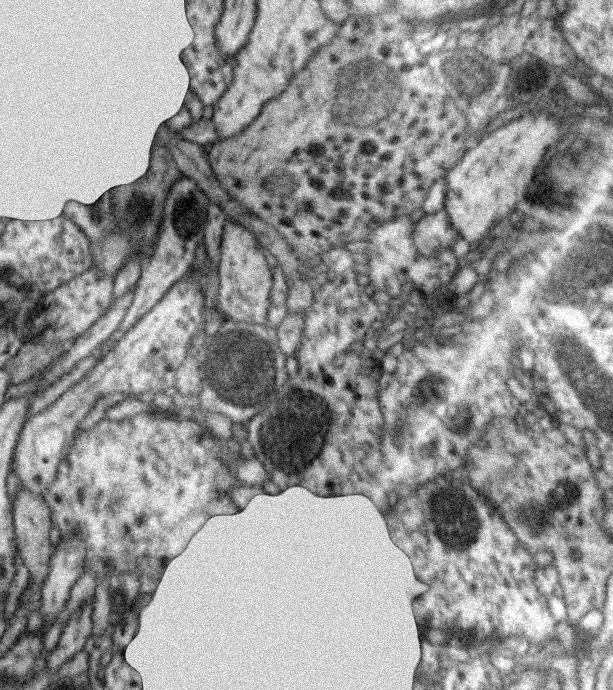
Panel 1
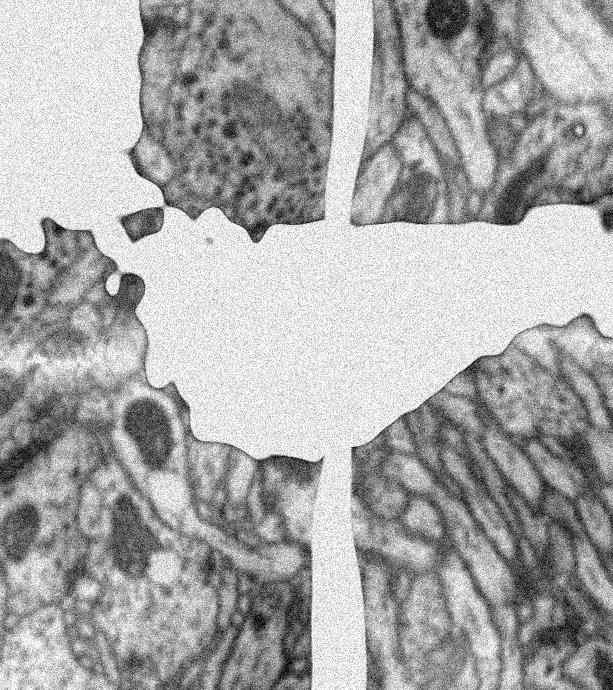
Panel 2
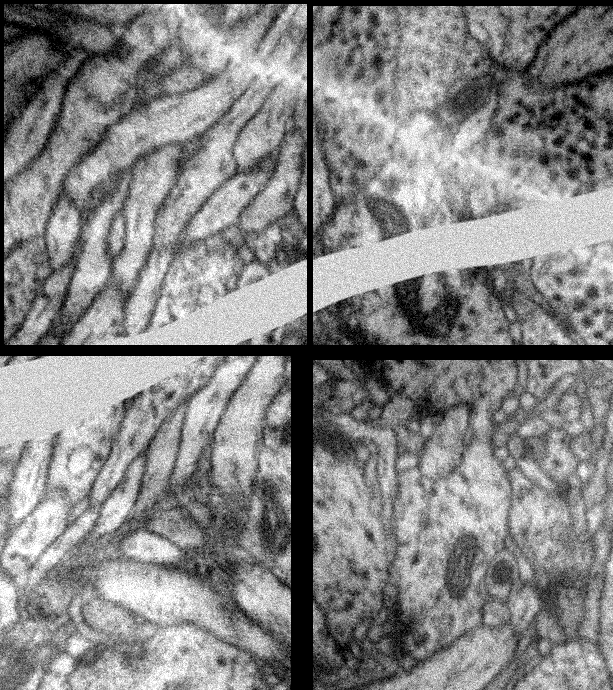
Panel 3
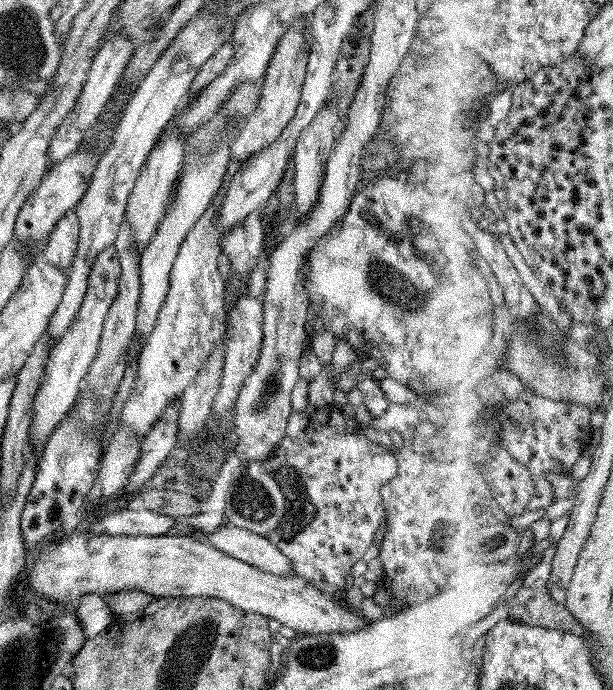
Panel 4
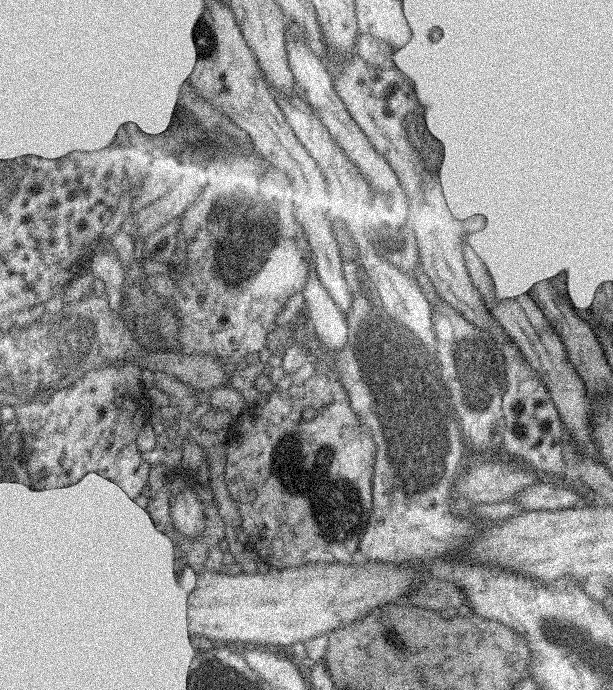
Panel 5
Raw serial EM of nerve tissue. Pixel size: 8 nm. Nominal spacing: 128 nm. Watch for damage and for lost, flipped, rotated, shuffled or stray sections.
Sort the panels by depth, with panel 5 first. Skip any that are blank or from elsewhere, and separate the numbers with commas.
5, 4, 3, 2, 1

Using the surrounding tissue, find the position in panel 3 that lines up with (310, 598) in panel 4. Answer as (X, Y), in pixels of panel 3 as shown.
(330, 653)

